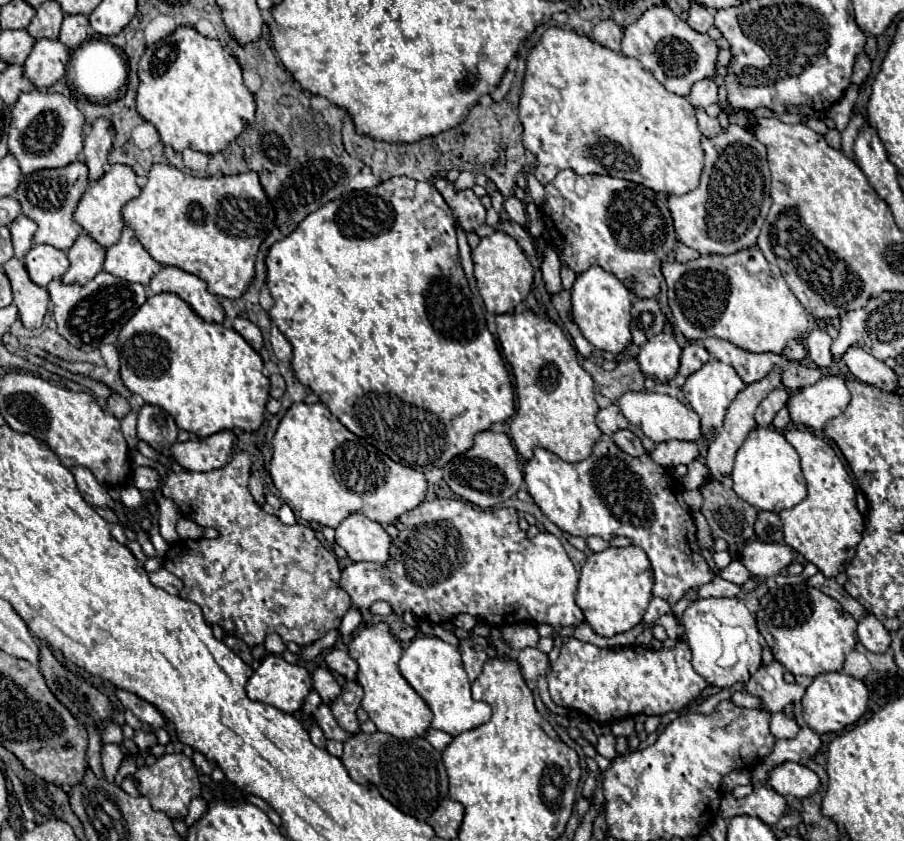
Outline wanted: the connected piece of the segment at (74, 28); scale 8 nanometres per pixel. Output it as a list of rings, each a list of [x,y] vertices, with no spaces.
[[[66,15],[58,39],[68,49],[76,49],[80,43],[84,43],[88,39],[88,29],[90,29],[90,25],[88,25],[86,15]]]

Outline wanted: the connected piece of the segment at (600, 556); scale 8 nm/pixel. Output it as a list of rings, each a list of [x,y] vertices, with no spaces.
[[[622,547],[622,549],[604,549],[592,553],[580,571],[576,605],[582,609],[586,623],[602,637],[614,637],[618,633],[630,631],[638,625],[648,609],[652,597],[654,575],[648,561],[648,555],[640,547]]]

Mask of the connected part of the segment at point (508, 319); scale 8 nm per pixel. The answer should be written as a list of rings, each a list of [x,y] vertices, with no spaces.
[[[532,311],[494,315],[498,341],[512,365],[516,379],[518,411],[510,423],[510,437],[524,459],[534,457],[534,449],[542,447],[556,453],[568,463],[590,457],[596,441],[602,439],[596,427],[594,381],[578,365],[576,351],[564,329]]]

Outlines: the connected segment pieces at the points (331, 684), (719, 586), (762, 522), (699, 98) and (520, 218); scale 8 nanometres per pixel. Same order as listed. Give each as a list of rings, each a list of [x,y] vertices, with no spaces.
[[[318,667],[314,671],[312,679],[314,679],[314,689],[320,693],[322,703],[326,703],[326,705],[330,705],[342,693],[342,689],[338,687],[338,683],[328,667]]]
[[[716,577],[714,583],[708,583],[708,585],[702,585],[698,589],[698,599],[704,599],[704,597],[734,597],[740,593],[740,587],[730,583],[730,581],[724,581],[722,577]]]
[[[760,511],[754,531],[756,531],[756,537],[764,543],[782,543],[782,521],[776,513]]]
[[[704,79],[698,81],[696,85],[692,85],[688,97],[686,97],[694,107],[708,107],[712,103],[718,103],[718,87],[712,79]]]
[[[508,197],[506,201],[504,201],[504,209],[506,209],[506,213],[508,213],[508,217],[512,219],[512,221],[516,221],[518,225],[526,225],[526,211],[524,211],[524,203],[518,199],[518,197]]]

